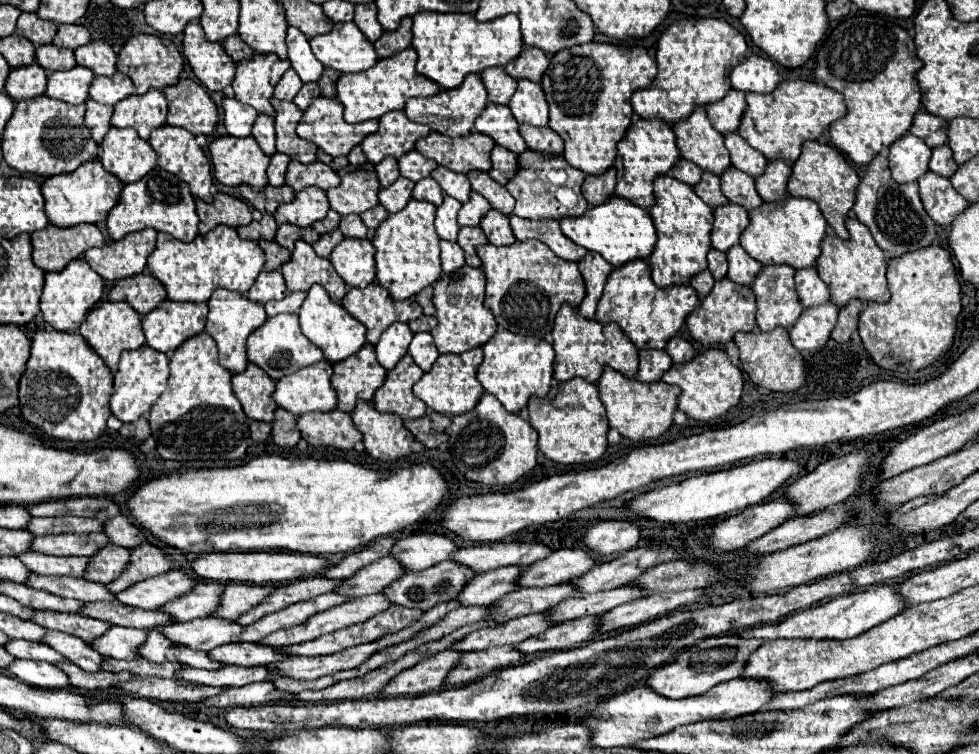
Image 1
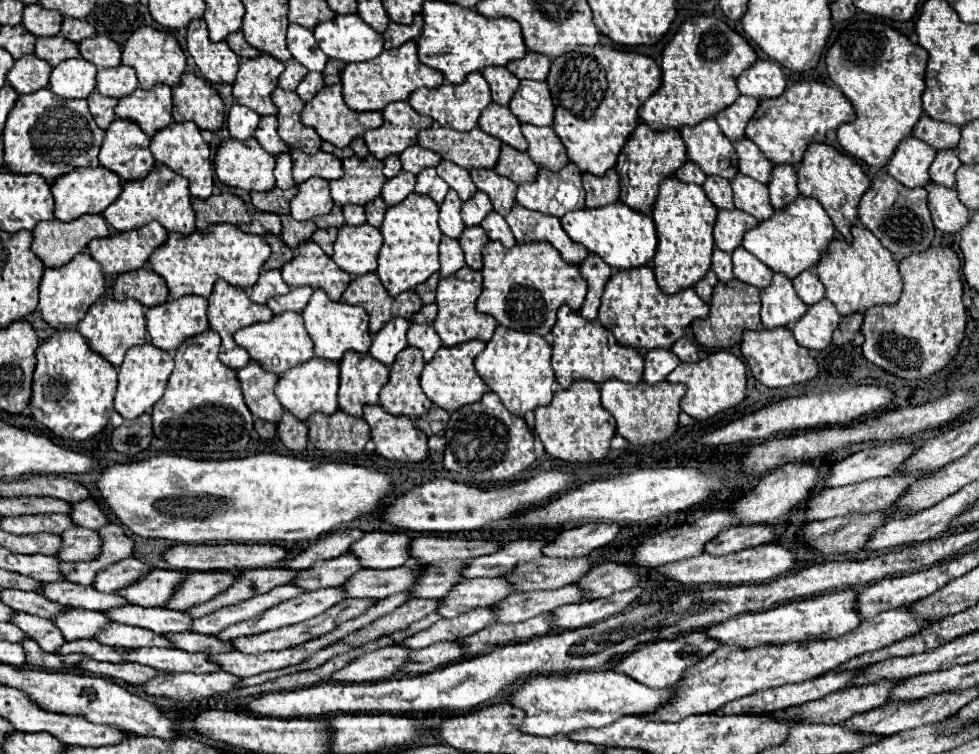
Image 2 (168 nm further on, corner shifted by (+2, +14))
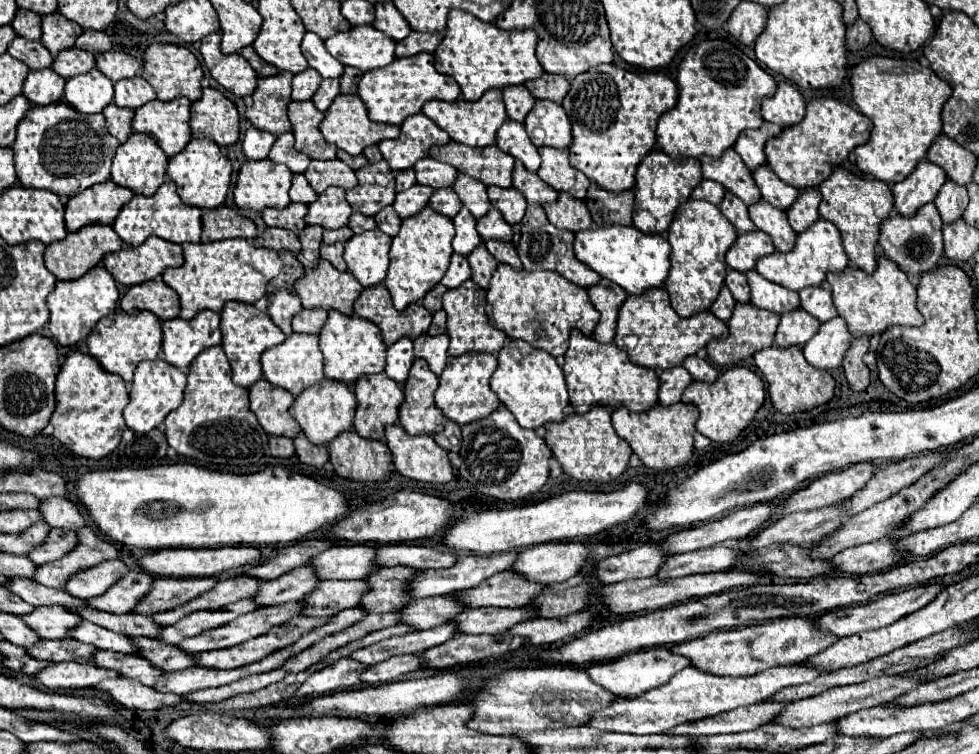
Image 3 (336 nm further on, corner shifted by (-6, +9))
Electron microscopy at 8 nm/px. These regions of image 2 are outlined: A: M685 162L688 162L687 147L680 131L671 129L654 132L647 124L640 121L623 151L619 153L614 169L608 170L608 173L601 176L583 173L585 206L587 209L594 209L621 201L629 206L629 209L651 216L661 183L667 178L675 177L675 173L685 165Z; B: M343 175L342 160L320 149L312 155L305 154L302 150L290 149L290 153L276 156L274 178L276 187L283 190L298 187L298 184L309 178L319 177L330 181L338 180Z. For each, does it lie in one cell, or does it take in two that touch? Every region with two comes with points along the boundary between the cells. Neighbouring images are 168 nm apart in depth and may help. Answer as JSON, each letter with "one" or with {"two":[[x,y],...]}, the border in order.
{"A":{"two":[[614,168],[619,179],[620,200]]},"B":{"two":[[290,153],[292,178],[297,184]]}}

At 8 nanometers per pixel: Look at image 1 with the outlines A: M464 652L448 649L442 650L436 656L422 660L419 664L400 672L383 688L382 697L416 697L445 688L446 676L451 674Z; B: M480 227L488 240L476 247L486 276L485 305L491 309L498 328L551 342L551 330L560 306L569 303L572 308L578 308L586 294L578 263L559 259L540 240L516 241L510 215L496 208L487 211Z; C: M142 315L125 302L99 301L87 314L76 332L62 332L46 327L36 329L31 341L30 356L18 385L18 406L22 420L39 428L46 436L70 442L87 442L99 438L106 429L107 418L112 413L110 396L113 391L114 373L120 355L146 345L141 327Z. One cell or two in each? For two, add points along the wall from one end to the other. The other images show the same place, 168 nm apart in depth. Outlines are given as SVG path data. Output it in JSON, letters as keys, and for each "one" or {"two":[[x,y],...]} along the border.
{"A":"one","B":{"two":[[487,241],[496,245],[508,245],[516,241]]},"C":{"two":[[78,330],[88,345],[113,373]]}}

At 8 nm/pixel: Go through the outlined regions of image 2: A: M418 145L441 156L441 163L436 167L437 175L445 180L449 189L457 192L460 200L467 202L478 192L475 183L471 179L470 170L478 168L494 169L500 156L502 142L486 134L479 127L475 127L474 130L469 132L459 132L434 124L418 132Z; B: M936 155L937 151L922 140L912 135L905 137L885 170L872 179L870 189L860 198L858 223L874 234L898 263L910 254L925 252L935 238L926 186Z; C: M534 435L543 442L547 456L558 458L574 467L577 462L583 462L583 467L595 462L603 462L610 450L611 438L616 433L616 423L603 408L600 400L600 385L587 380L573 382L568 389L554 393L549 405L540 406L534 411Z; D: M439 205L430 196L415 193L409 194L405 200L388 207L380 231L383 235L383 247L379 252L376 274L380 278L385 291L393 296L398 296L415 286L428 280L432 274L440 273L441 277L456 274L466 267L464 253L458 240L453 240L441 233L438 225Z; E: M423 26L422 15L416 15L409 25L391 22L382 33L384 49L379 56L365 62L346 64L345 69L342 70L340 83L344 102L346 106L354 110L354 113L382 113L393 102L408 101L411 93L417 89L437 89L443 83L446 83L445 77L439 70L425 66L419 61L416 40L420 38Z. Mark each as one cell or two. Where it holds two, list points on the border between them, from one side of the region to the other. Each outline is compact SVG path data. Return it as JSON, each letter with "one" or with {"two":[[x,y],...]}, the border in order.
{"A":{"two":[[442,160],[453,161],[469,171]]},"B":{"two":[[885,169],[898,183],[906,187],[925,187]]},"C":"one","D":{"two":[[443,235],[437,248],[438,272]]},"E":{"two":[[415,41],[405,41],[397,47],[384,49]]}}

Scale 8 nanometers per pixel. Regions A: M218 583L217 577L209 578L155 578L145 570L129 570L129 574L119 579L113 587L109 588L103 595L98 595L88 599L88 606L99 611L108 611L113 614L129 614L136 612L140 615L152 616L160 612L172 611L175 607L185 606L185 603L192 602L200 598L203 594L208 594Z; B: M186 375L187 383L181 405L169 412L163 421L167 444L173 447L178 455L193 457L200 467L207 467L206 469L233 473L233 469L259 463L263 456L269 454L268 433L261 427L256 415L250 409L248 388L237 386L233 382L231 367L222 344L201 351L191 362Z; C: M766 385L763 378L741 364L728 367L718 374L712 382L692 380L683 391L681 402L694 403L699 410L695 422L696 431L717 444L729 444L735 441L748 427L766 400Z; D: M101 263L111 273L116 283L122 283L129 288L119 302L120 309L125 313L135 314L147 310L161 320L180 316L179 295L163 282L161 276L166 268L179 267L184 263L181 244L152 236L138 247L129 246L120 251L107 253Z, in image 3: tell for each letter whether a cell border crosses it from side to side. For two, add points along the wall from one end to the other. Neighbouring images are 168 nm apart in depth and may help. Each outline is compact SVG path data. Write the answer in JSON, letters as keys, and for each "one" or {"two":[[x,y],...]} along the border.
{"A":{"two":[[156,578],[151,589],[136,605],[133,609],[134,611]]},"B":"one","C":"one","D":{"two":[[160,277],[132,284],[128,287]]}}

